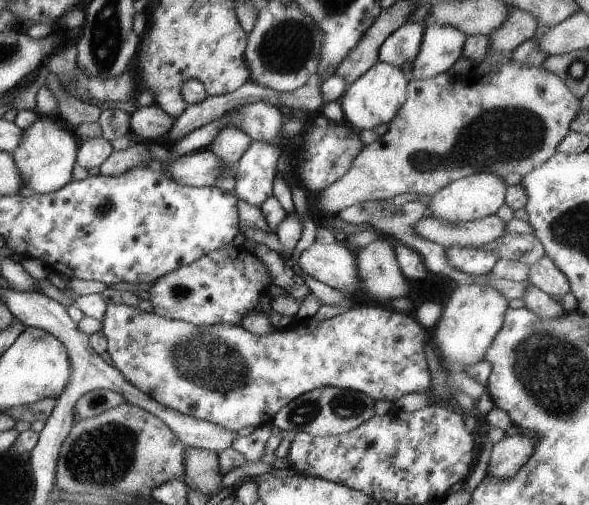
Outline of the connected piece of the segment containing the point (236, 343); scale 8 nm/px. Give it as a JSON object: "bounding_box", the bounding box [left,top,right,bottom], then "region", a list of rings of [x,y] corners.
{"bounding_box":[100,304,431,432],"region":[[[111,304],[106,306],[102,317],[102,326],[100,332],[106,339],[106,352],[110,355],[112,365],[117,368],[123,377],[130,381],[141,393],[148,395],[152,400],[160,403],[163,407],[172,409],[173,412],[195,418],[196,420],[205,420],[213,425],[219,425],[221,428],[238,432],[241,428],[261,425],[272,420],[272,417],[292,399],[299,397],[299,394],[311,391],[312,389],[333,386],[334,388],[348,389],[353,392],[359,392],[369,396],[372,400],[382,399],[392,403],[406,393],[427,393],[430,389],[429,381],[431,375],[427,369],[427,361],[423,354],[423,344],[425,343],[425,331],[421,329],[418,321],[410,312],[396,311],[395,309],[383,309],[380,307],[360,307],[355,306],[340,315],[318,321],[314,319],[295,318],[283,328],[273,330],[271,333],[263,335],[252,334],[241,324],[216,323],[209,325],[193,325],[183,320],[168,320],[153,312],[142,312],[133,306],[123,304]]]}

